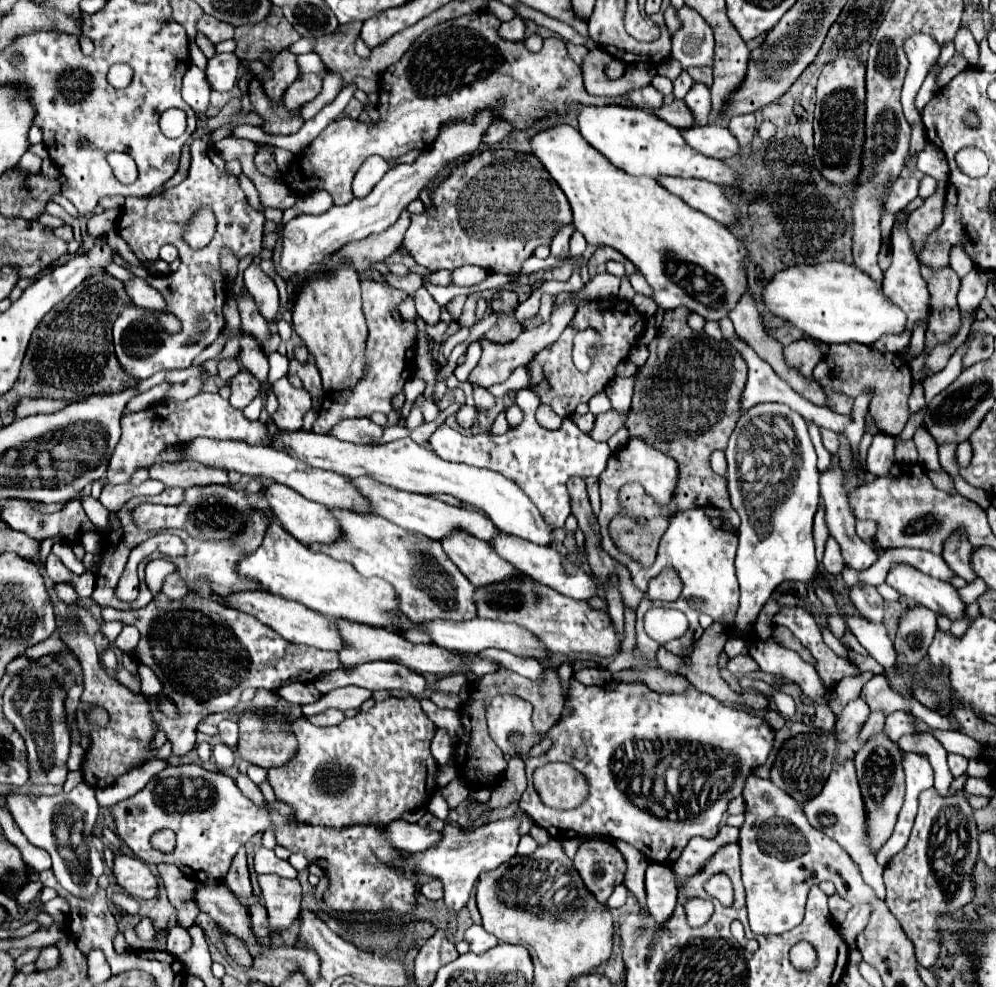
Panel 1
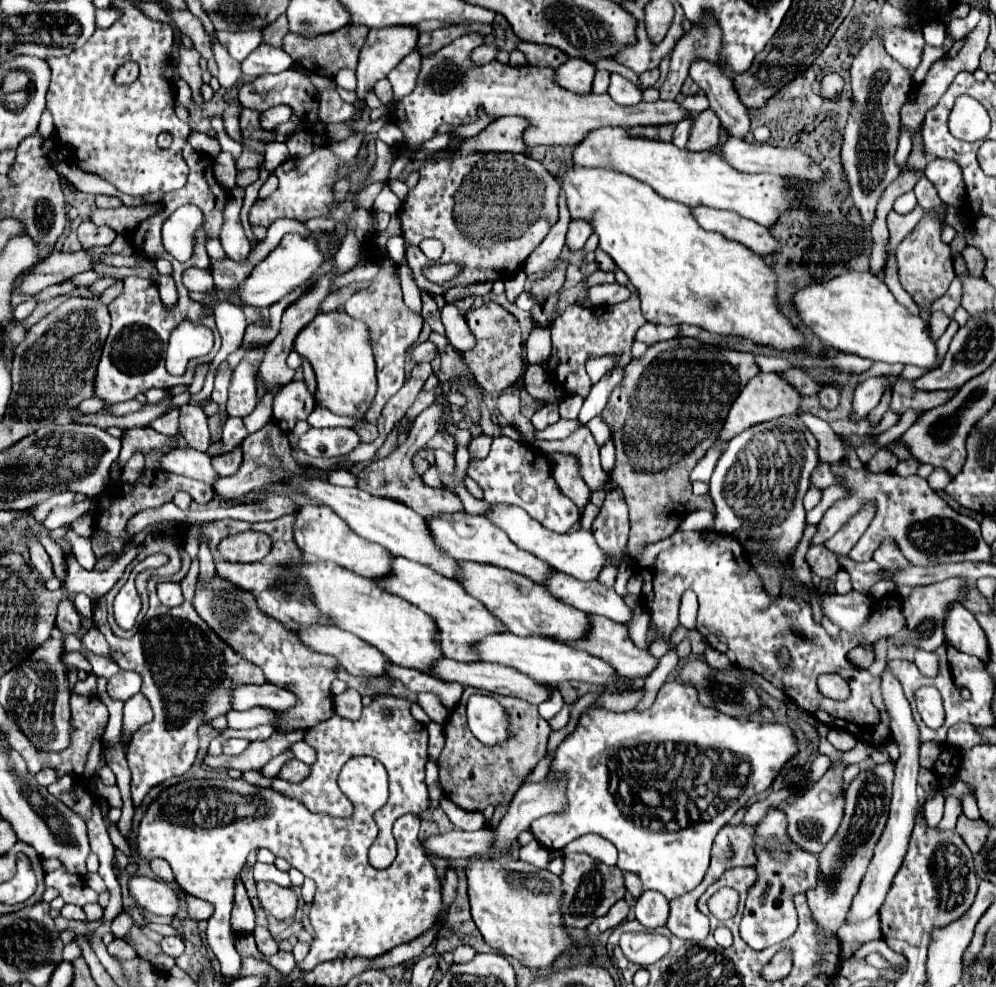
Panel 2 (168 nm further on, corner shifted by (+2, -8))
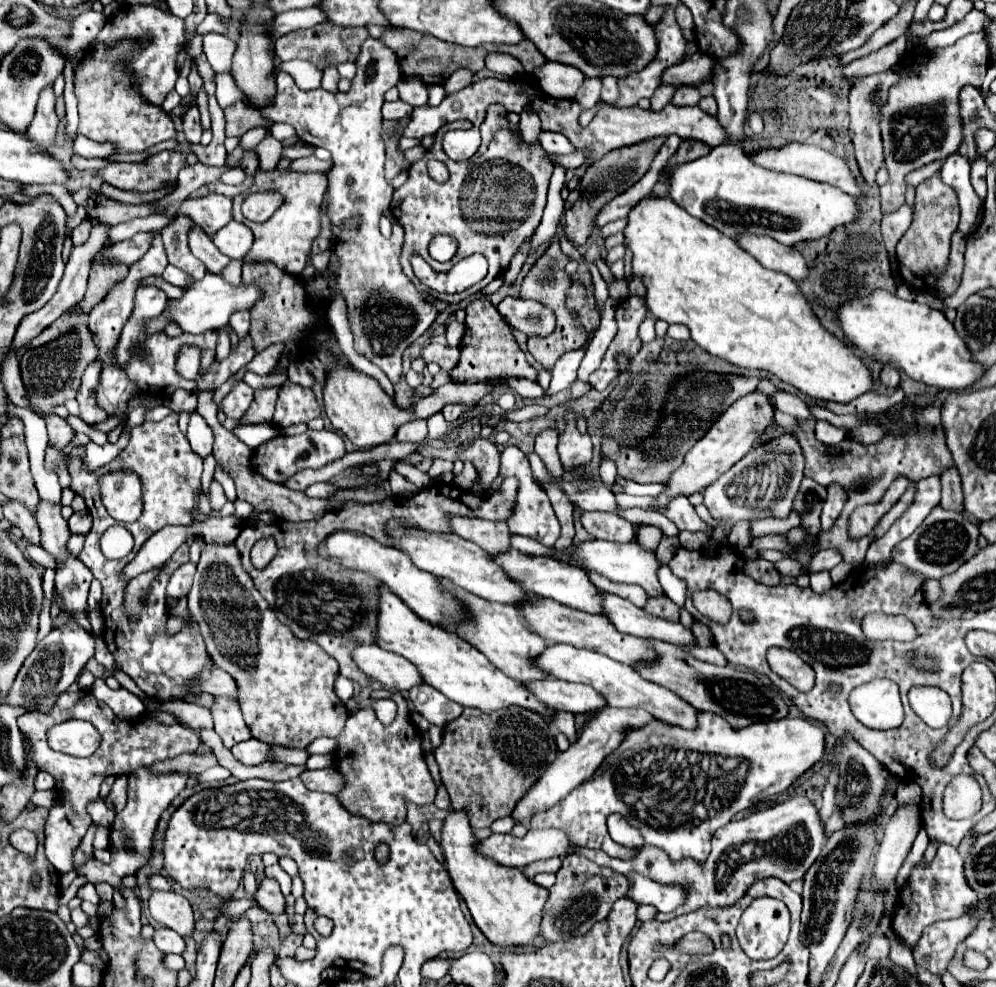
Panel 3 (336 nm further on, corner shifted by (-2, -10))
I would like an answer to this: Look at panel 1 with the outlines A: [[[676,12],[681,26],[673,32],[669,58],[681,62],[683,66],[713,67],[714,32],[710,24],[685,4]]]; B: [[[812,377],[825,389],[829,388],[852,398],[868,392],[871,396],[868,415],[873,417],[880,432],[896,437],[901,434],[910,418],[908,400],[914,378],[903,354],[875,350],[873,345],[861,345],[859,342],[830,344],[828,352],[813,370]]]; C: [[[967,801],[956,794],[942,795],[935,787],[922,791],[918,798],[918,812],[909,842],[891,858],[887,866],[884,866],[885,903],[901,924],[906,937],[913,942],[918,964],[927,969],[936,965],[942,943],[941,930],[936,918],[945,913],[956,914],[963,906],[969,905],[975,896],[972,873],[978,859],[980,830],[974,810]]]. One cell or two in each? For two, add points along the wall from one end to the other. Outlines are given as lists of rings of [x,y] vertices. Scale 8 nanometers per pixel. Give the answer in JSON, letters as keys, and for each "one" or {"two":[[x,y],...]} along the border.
{"A":"one","B":"one","C":"one"}

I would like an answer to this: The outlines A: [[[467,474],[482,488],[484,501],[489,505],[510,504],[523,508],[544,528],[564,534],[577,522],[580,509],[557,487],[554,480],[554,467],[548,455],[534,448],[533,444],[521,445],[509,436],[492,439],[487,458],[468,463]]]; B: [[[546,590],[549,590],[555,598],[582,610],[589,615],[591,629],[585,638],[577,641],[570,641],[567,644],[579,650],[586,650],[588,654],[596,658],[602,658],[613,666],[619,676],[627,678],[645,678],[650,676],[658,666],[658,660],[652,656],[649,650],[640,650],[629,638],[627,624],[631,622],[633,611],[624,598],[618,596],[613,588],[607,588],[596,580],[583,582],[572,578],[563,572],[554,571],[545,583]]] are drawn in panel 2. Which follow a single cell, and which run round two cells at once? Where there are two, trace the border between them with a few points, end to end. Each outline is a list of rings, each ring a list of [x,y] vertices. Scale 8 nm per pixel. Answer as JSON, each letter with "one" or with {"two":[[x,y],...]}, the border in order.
{"A":"one","B":{"two":[[589,615],[603,615],[612,621],[625,625]]}}

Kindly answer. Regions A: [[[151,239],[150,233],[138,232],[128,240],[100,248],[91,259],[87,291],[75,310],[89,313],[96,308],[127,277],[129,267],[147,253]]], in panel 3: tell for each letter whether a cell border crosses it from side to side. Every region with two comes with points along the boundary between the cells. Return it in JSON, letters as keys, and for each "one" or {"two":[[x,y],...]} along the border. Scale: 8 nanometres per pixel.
{"A":{"two":[[91,266],[93,264],[119,263],[128,267]]}}

